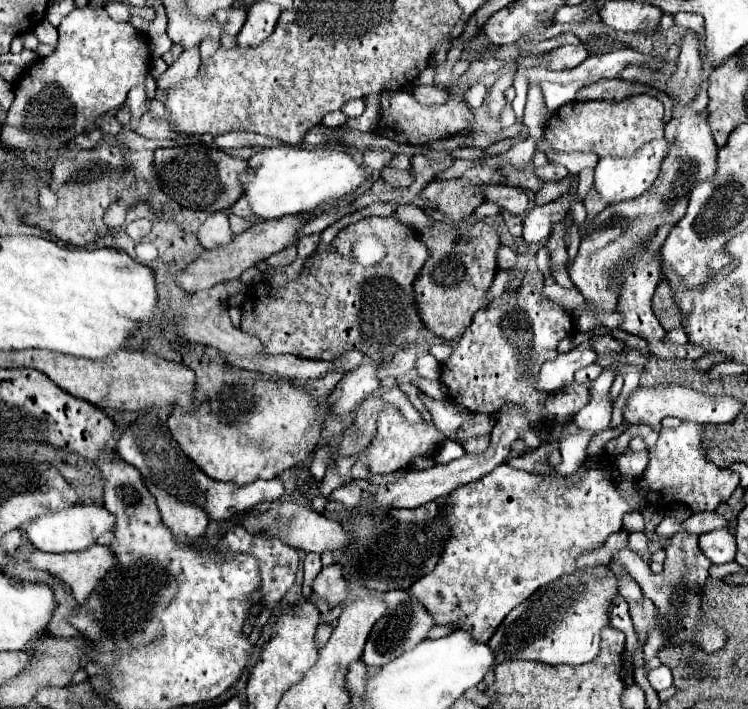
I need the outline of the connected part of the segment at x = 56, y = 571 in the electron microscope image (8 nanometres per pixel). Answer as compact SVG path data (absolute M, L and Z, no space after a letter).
M92 544L88 546L86 550L80 550L80 552L68 552L68 554L48 554L48 552L40 552L40 550L34 550L26 556L26 562L32 570L42 570L42 572L48 572L50 576L54 578L60 578L64 584L70 586L74 598L78 604L82 604L90 592L96 588L96 584L104 578L104 574L112 568L114 564L114 556L112 556L112 550L108 546L100 546L100 544Z

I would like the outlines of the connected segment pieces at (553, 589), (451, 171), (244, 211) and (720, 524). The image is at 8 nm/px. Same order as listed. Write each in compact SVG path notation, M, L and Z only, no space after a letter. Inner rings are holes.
M588 570L588 574L562 576L546 584L524 604L516 606L490 638L488 646L496 656L494 664L502 664L508 656L512 660L542 662L546 666L584 664L594 660L600 652L600 630L608 626L608 606L616 592L618 580L612 570L602 580L594 580ZM588 576L590 582L584 582L582 578Z
M457 159L455 160L455 163L447 170L442 172L437 176L438 180L448 180L451 178L459 178L464 174L464 172L471 168L472 166L475 166L477 162L473 162L470 160L463 160L463 159Z
M242 196L228 212L236 214L236 216L242 216L242 218L246 218L246 220L252 220L252 222L258 222L258 220L260 220L260 218L250 210L250 204L248 204L248 198L246 198L246 196Z
M698 512L698 514L692 514L688 520L684 520L684 530L698 536L712 530L728 528L728 526L730 526L730 520L718 512Z

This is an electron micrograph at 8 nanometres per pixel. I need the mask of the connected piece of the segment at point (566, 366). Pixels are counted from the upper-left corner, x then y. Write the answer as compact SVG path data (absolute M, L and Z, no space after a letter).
M582 342L572 352L558 354L558 358L554 360L546 360L534 382L536 390L552 394L554 390L568 386L574 380L574 372L582 366L592 364L594 360L596 360L596 352L592 350L590 342Z

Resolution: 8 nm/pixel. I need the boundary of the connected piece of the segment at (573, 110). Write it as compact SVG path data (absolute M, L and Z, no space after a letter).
M640 94L622 102L570 102L562 106L544 128L544 138L558 152L596 152L602 156L632 156L642 144L664 136L664 106L658 98Z

